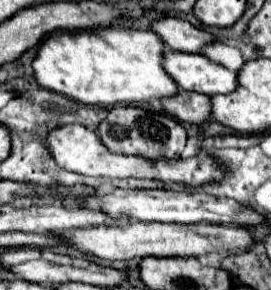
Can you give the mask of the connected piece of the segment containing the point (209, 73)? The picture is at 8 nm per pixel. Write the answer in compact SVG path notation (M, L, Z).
M166 51L164 67L168 75L178 83L180 89L196 91L204 95L230 93L238 85L238 73L226 69L224 65L210 61L204 55Z

